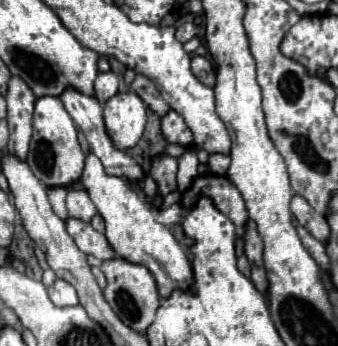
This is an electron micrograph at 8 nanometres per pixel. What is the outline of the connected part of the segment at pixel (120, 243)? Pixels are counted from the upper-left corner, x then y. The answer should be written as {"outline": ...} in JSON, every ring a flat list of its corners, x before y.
{"outline":[[88,153,84,161,84,171,80,175,80,183,84,185,92,203,102,215,106,223,108,243,112,245,116,255,124,257,126,261,148,267,148,271,156,277,158,291,162,297,168,297,174,289,188,289,192,285,192,265,184,247,176,241,168,227,160,225,154,219,150,207,132,191,126,179,104,173,102,161,94,153]]}

